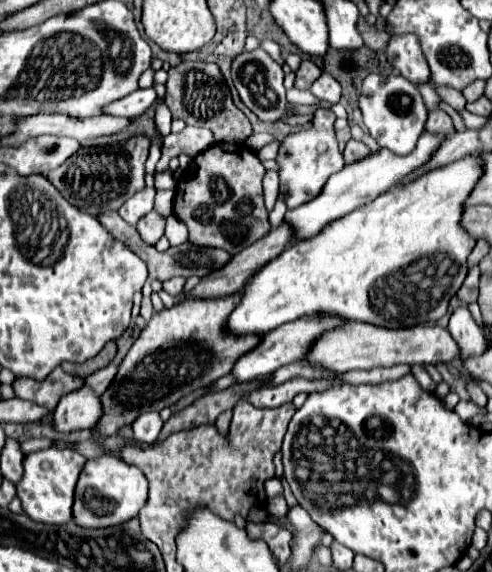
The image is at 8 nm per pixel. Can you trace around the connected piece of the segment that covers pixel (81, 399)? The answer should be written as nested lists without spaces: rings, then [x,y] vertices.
[[[81,386],[75,392],[65,394],[53,412],[55,430],[75,432],[75,430],[93,430],[103,416],[101,398],[93,392],[91,386]]]

